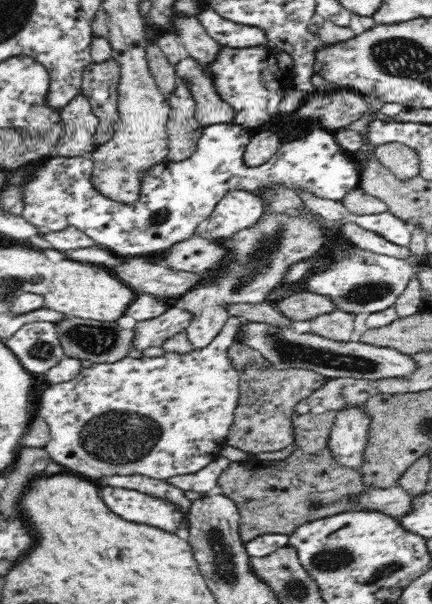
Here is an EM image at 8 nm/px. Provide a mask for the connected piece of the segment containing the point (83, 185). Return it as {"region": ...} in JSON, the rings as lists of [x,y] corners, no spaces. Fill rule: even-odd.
{"region":[[[235,123],[204,126],[193,156],[179,163],[170,163],[169,159],[165,159],[164,162],[150,167],[150,171],[147,170],[141,178],[139,199],[132,204],[110,200],[92,186],[89,173],[93,164],[89,157],[48,157],[46,161],[34,167],[29,181],[24,185],[22,216],[39,228],[40,233],[63,231],[65,227],[73,226],[86,233],[100,247],[112,250],[119,257],[143,257],[143,255],[152,257],[154,254],[162,254],[176,243],[187,241],[200,234],[215,205],[229,191],[241,190],[253,193],[264,199],[266,204],[267,197],[273,193],[271,185],[275,187],[283,185],[294,192],[298,189],[312,193],[319,199],[333,199],[333,201],[342,201],[346,193],[359,186],[360,165],[338,145],[334,134],[329,130],[316,125],[305,139],[285,142],[276,155],[259,169],[245,165],[245,151],[249,142],[247,130],[248,128]]]}

